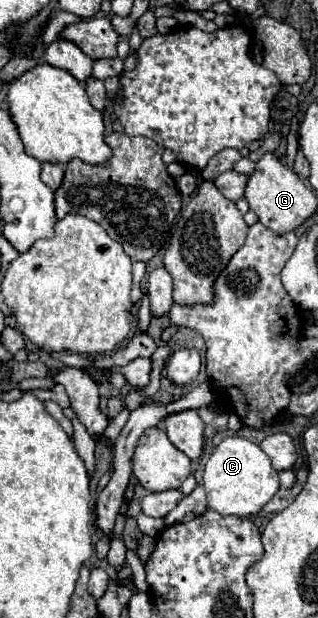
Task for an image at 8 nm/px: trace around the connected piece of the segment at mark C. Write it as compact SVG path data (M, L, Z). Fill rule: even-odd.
M227 437L215 447L205 463L203 487L207 491L209 509L221 515L247 517L259 513L273 499L279 489L279 473L271 467L269 457L257 443L245 437Z

